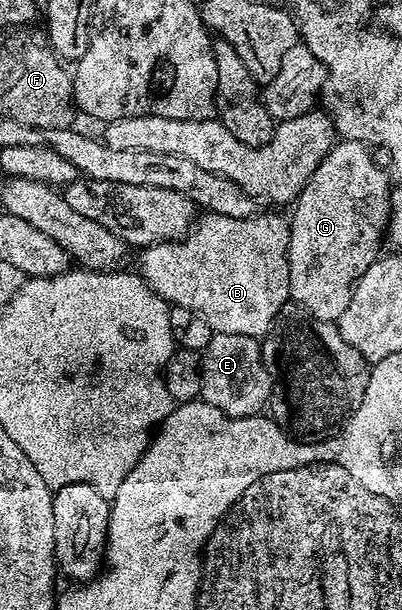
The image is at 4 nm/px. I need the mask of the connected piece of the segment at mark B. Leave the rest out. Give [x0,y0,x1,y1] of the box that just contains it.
[138,210,291,338]

